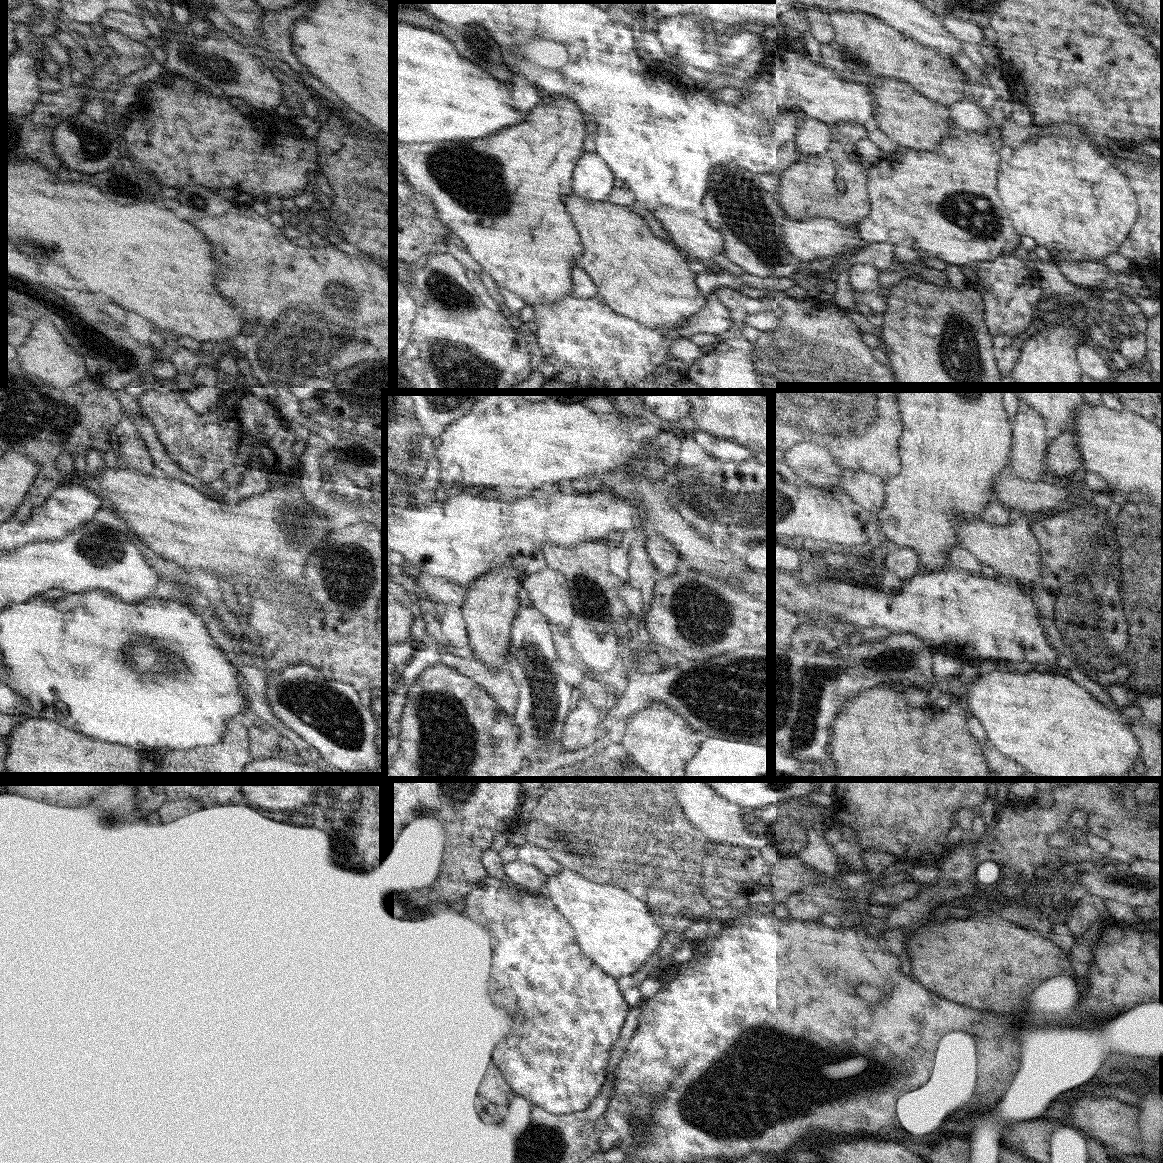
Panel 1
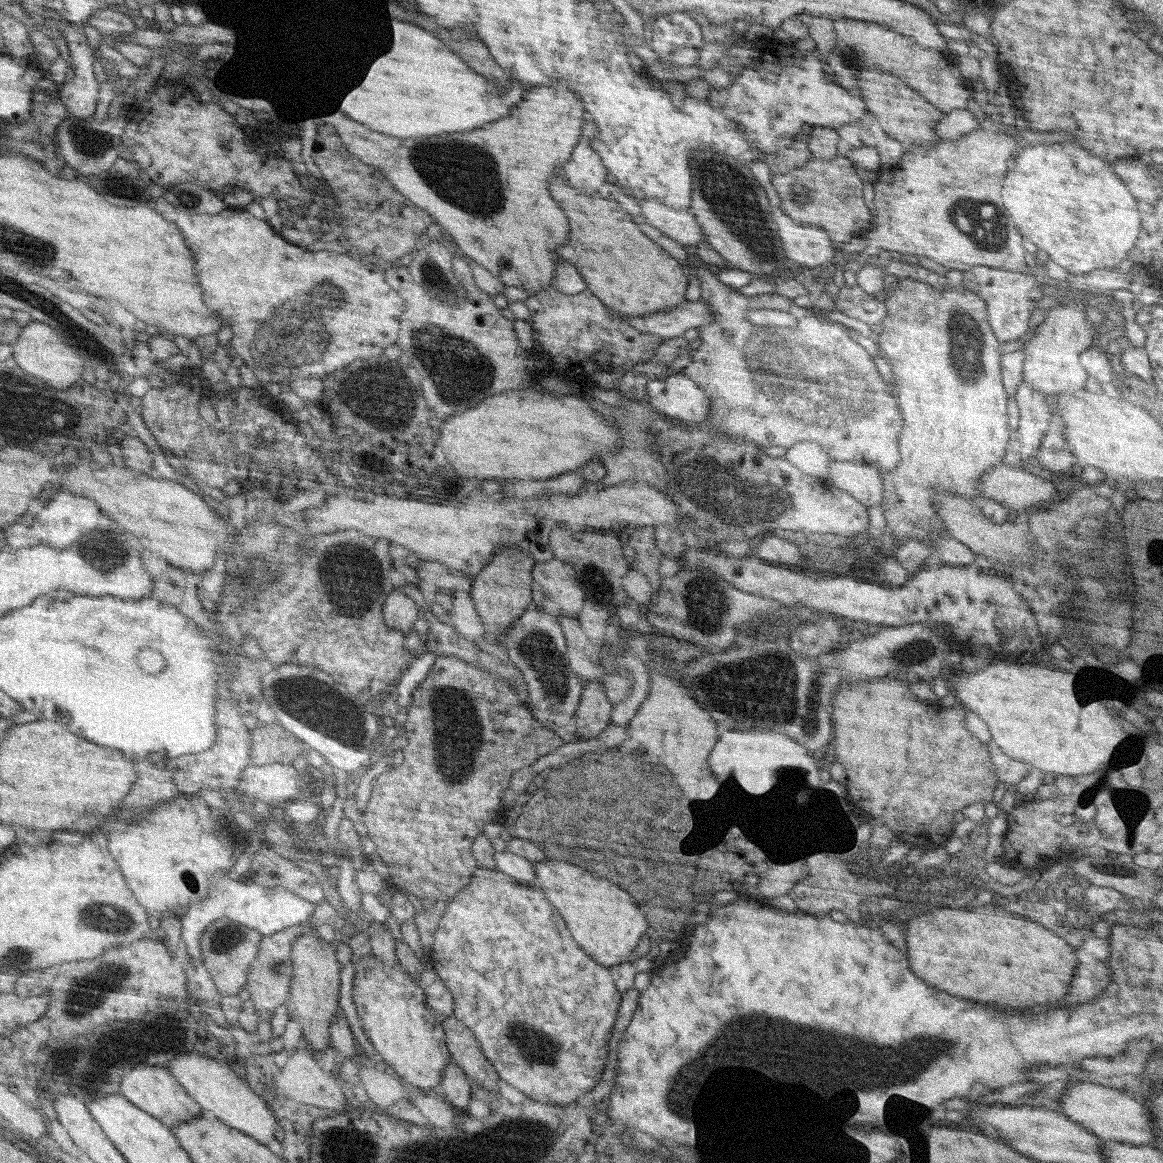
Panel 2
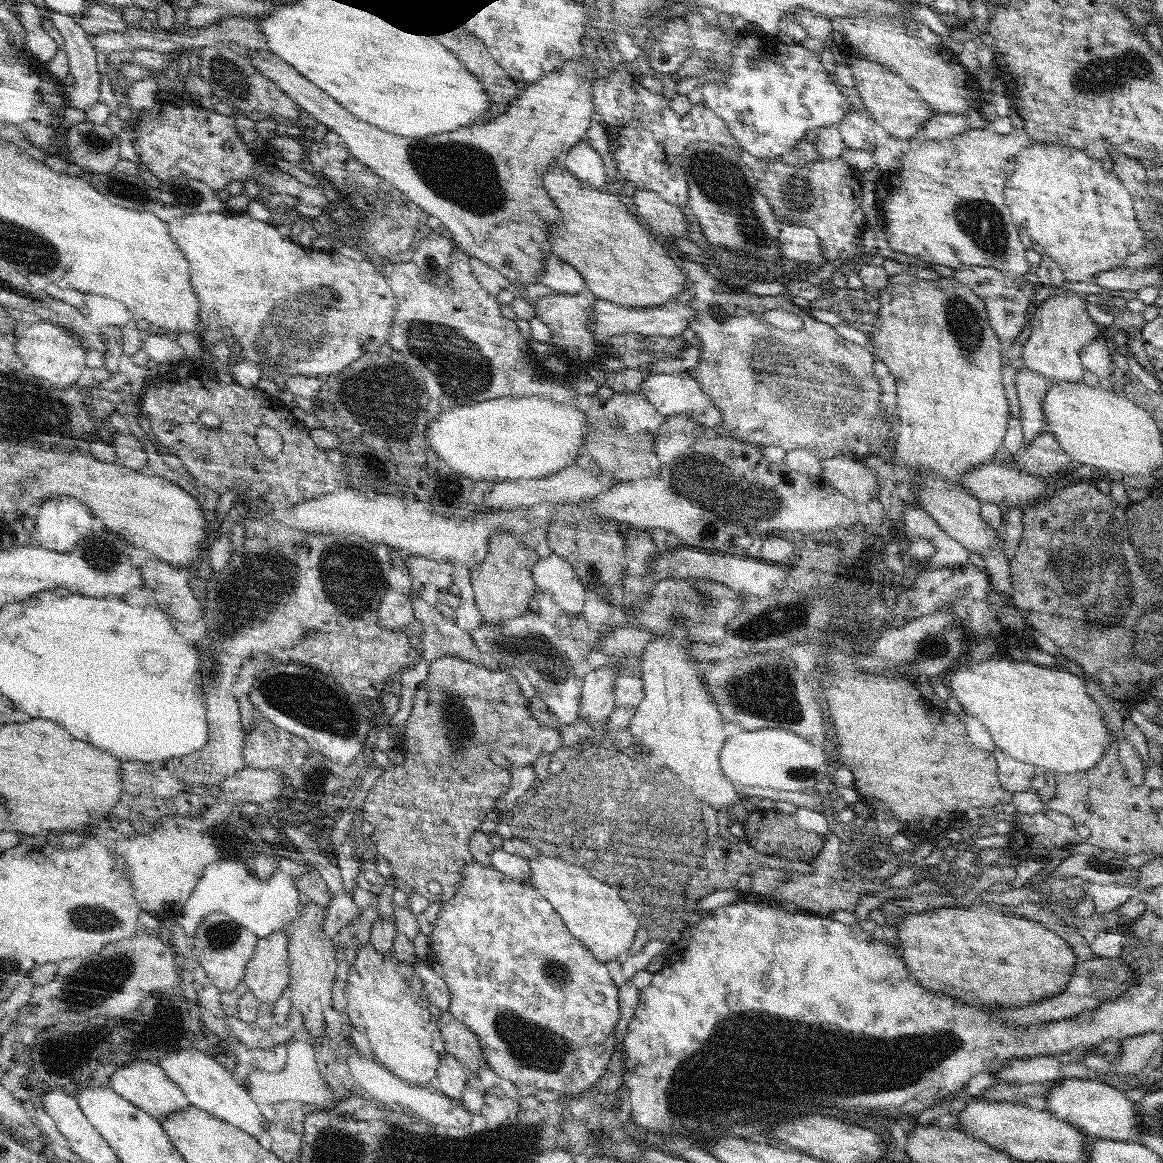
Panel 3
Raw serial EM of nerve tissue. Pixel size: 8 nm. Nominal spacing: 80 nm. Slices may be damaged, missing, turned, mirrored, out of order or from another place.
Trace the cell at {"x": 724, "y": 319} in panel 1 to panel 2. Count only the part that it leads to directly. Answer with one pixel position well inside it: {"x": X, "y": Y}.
{"x": 671, "y": 324}

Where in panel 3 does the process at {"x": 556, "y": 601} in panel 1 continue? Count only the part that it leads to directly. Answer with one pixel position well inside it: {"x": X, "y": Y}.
{"x": 557, "y": 579}

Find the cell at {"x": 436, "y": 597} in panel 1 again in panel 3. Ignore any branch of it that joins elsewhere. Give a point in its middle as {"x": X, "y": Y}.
{"x": 423, "y": 571}

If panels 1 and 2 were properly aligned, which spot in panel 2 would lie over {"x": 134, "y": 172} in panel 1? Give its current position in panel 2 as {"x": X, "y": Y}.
{"x": 126, "y": 172}

